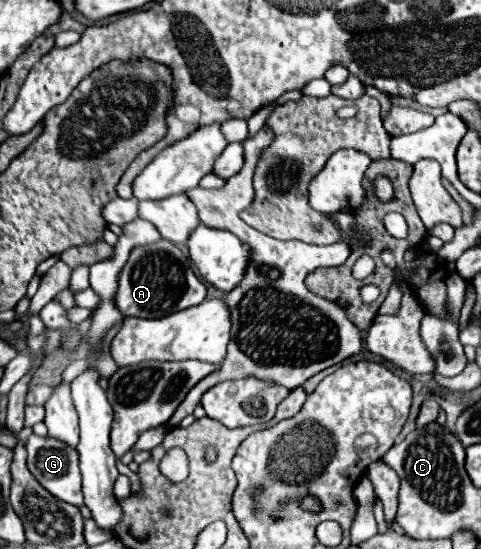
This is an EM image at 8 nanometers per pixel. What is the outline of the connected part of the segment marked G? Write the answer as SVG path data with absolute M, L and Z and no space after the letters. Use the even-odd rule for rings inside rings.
M30 435L30 439L26 441L26 451L28 451L28 469L32 471L34 479L48 491L52 493L56 499L82 507L84 505L84 497L82 497L82 477L80 477L80 469L78 469L78 455L72 447L68 447L66 443L52 439L52 437L38 437L38 435Z

